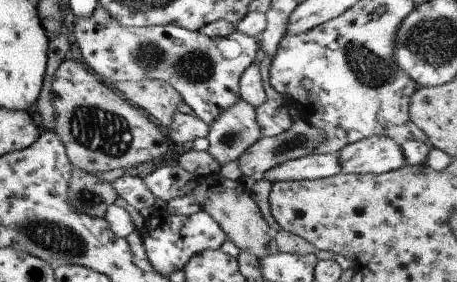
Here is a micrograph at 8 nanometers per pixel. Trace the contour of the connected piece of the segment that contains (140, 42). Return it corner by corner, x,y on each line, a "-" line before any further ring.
92,17
72,19
72,42
80,47
84,65
103,81
134,82
160,80
180,93
195,116
210,126
228,107
240,101
239,80
252,66
260,37
248,37
236,30
228,37
208,37
169,24
166,26
124,26
115,20
99,23

